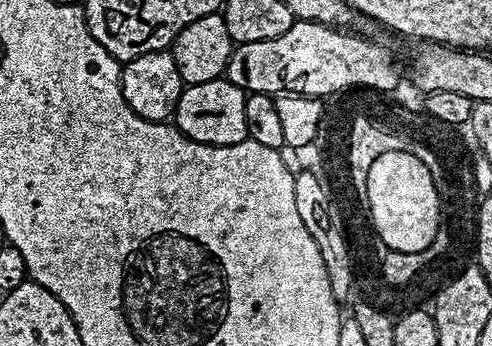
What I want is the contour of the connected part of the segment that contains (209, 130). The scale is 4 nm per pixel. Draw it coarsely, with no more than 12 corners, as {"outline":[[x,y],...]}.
{"outline":[[224,76],[183,89],[173,121],[209,146],[247,141],[246,91]]}

